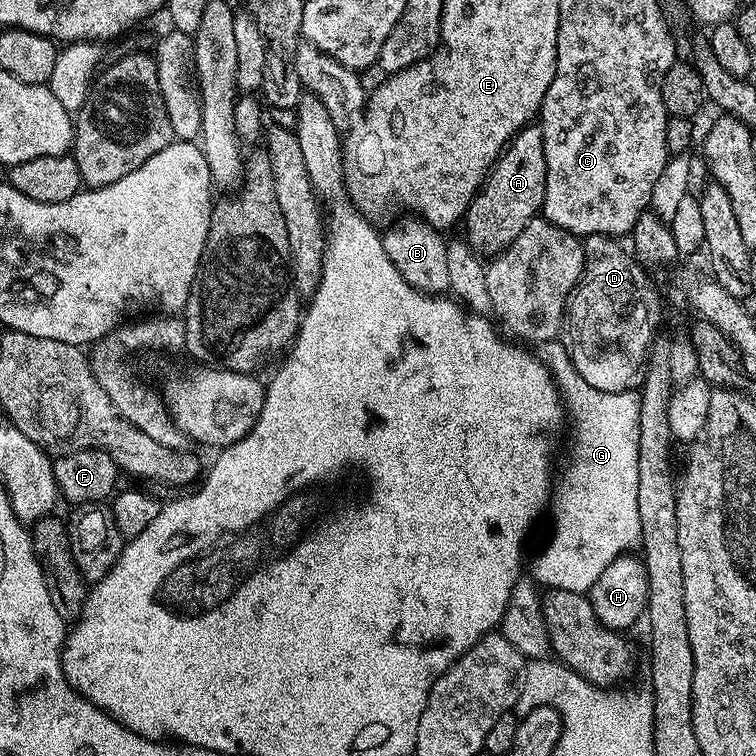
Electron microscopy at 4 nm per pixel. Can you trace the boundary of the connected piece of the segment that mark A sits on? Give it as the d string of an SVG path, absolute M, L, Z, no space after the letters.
M529 126L513 136L512 143L501 152L470 202L462 221L463 227L468 227L468 245L481 257L499 256L532 220L541 215L545 198L546 154L542 146L542 130L538 126Z

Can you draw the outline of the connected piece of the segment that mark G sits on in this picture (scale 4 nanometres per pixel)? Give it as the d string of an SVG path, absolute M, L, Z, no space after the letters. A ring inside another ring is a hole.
M559 339L543 341L539 348L540 361L552 373L552 379L556 381L556 388L564 401L566 416L570 424L572 420L572 457L569 458L568 465L564 468L564 473L561 476L559 473L558 483L555 485L554 495L550 501L550 516L551 512L553 516L552 537L549 538L548 545L537 554L536 561L532 564L533 574L531 573L531 575L533 577L549 576L555 587L584 594L587 593L590 586L594 586L594 582L598 582L598 577L602 575L602 570L606 570L606 566L610 566L610 562L614 562L619 556L631 553L640 543L640 523L638 522L638 414L640 413L640 398L632 390L626 392L594 390L594 386L590 386L590 382L586 382L586 378L582 378L582 374L578 374L578 370L574 370L574 366L568 357L568 352Z

